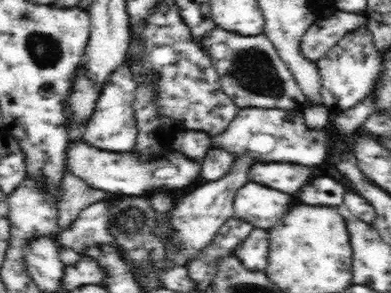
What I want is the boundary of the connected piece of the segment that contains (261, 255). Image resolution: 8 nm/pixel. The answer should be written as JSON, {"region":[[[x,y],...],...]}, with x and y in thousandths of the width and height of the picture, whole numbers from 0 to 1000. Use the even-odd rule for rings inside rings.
{"region":[[[647,782],[606,836],[596,870],[611,881],[634,922],[673,925],[683,911],[683,850],[688,850],[688,795],[668,782]]]}

